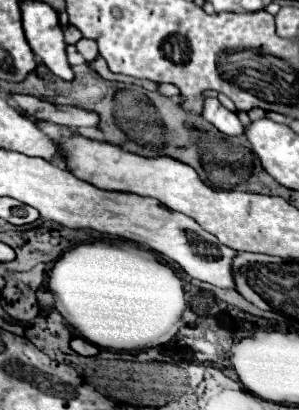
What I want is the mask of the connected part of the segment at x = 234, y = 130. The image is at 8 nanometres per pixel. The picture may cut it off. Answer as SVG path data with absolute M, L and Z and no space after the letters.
M216 98L204 100L204 114L202 114L216 130L220 130L226 136L242 136L244 126L236 114L226 110Z

